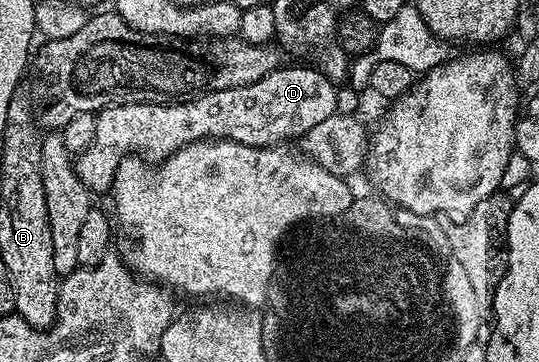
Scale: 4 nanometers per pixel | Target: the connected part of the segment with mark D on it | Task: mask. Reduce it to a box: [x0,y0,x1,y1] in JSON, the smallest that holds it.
[75,66,338,194]

